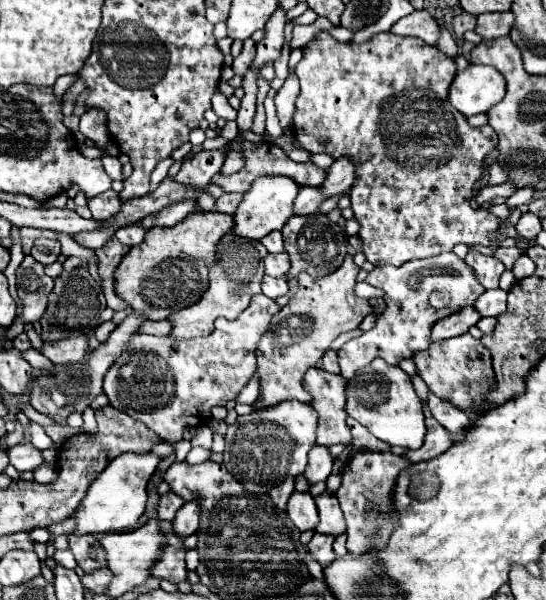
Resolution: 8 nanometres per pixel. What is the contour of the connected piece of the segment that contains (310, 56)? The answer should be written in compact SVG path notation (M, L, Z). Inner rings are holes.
M321 31L311 39L307 45L303 45L303 57L299 65L295 67L295 73L301 83L301 93L295 103L295 115L293 115L293 135L301 143L303 149L309 153L327 153L331 157L341 157L347 155L349 159L355 159L357 165L357 181L351 189L351 209L355 213L355 219L361 223L359 237L363 239L363 253L369 263L373 265L403 265L411 259L421 259L421 257L435 257L445 251L453 251L457 243L465 245L485 245L489 247L493 241L489 235L499 231L497 217L491 215L489 211L477 211L471 201L473 201L473 183L483 177L483 159L489 151L495 149L497 145L497 135L495 131L485 125L485 127L469 127L467 119L447 103L447 89L451 85L451 79L455 77L455 61L447 55L443 55L437 47L431 47L423 43L421 39L415 37L397 37L393 33L377 33L365 43L339 43L333 41L333 37L327 31Z

